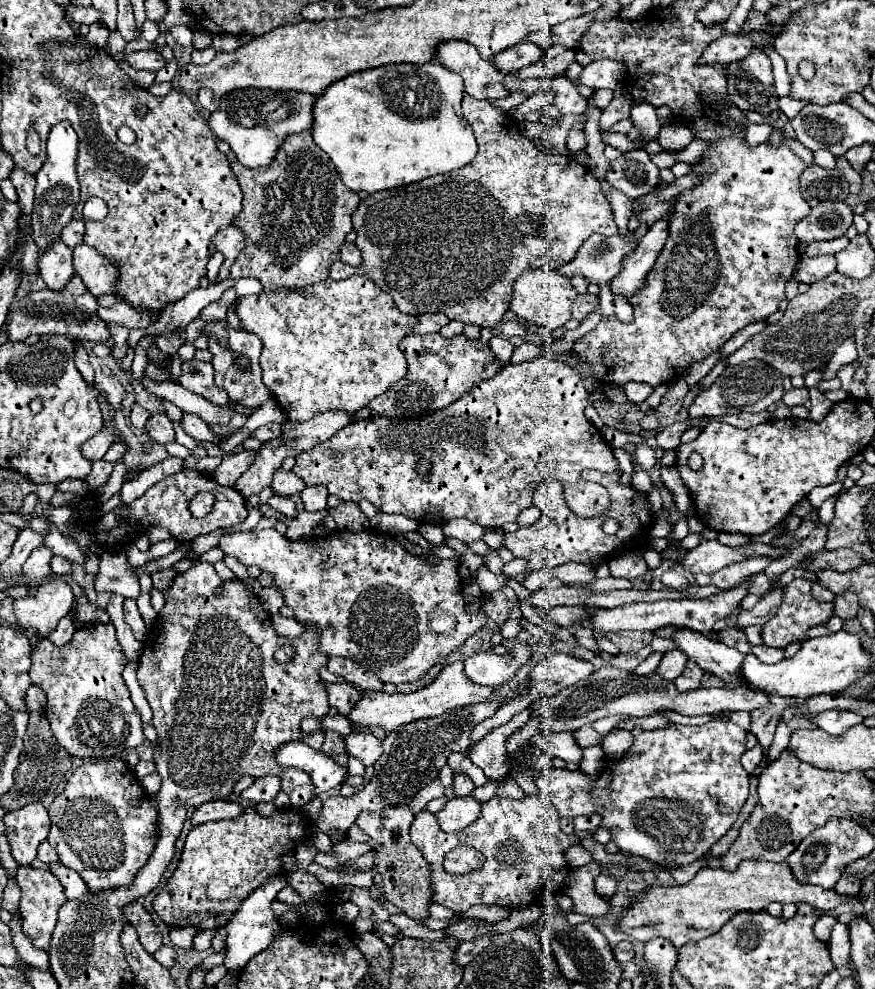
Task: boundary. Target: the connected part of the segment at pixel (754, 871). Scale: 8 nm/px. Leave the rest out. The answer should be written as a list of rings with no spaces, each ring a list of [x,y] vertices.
[[[743,860],[743,864],[739,864],[737,870],[733,872],[727,872],[723,868],[703,868],[685,886],[649,888],[645,894],[639,896],[639,902],[635,902],[631,908],[625,910],[619,928],[623,934],[629,934],[639,942],[647,942],[655,936],[667,938],[679,950],[687,942],[695,942],[719,932],[719,928],[727,924],[737,912],[747,912],[747,910],[759,912],[765,910],[767,904],[771,902],[781,902],[781,904],[807,902],[813,908],[827,912],[857,898],[859,896],[845,896],[835,890],[825,890],[811,884],[799,884],[787,862],[773,864],[773,862]]]

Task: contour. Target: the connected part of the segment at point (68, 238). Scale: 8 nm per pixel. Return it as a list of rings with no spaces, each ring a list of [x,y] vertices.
[[[73,218],[73,220],[63,228],[61,240],[63,240],[69,248],[73,248],[73,246],[77,246],[77,244],[83,240],[83,234],[85,234],[85,226],[83,226],[83,222]]]

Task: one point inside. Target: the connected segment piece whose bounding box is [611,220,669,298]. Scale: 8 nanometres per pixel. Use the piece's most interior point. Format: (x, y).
(632, 276)

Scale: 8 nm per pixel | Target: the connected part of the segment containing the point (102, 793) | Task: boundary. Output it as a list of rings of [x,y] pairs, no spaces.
[[[83,762],[67,782],[63,794],[59,794],[51,808],[51,830],[47,842],[59,854],[63,866],[75,870],[91,892],[99,892],[105,888],[119,888],[133,882],[135,874],[147,864],[153,848],[155,848],[155,824],[157,824],[157,810],[151,802],[151,796],[143,790],[141,782],[137,780],[135,772],[123,762]]]

